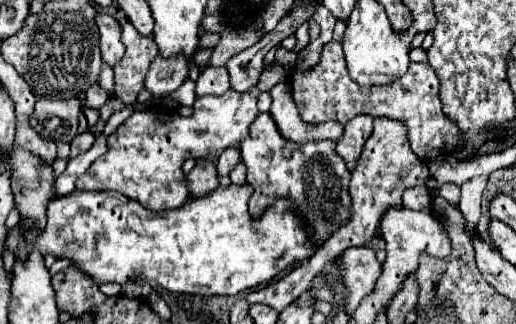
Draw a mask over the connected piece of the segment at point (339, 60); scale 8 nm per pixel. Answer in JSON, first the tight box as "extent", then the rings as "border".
{"extent":[290,41,460,159],"border":[[[330,41],[324,45],[320,63],[314,69],[306,73],[292,71],[290,87],[294,103],[304,121],[318,123],[334,119],[346,123],[356,115],[396,119],[404,123],[408,131],[408,143],[420,159],[446,157],[456,153],[460,147],[460,131],[442,113],[442,105],[438,99],[440,81],[428,63],[410,63],[408,73],[388,87],[362,87],[348,75],[342,45]]]}

